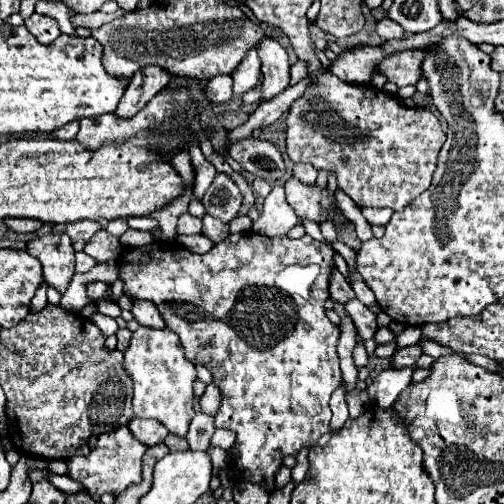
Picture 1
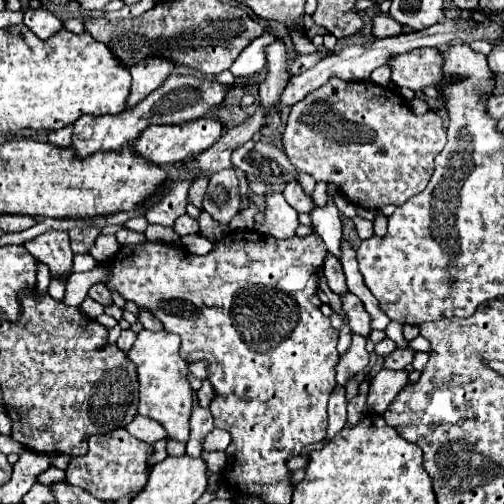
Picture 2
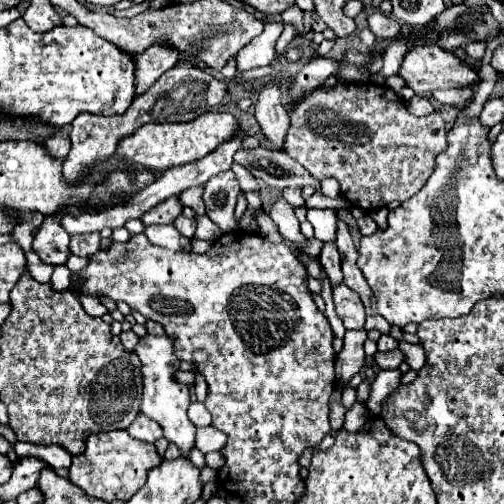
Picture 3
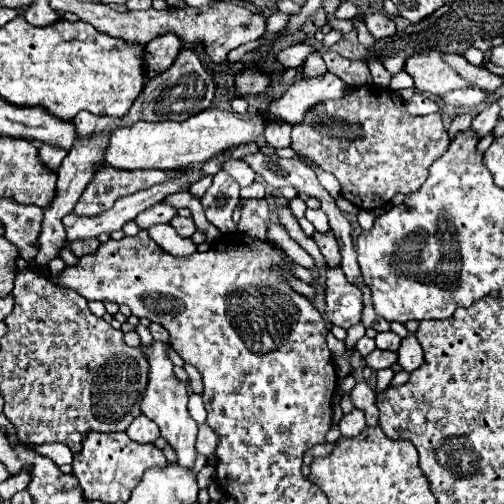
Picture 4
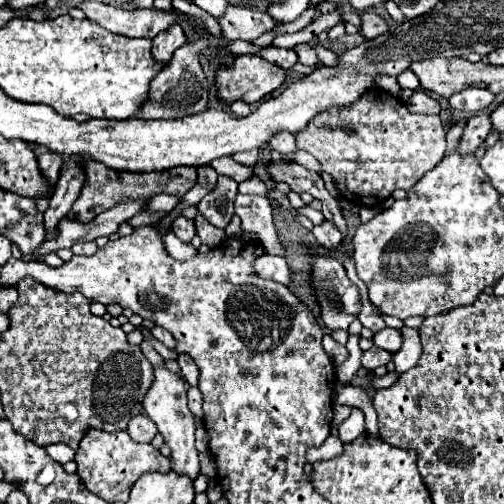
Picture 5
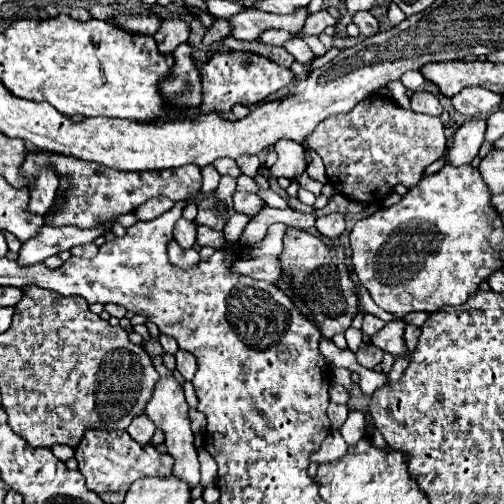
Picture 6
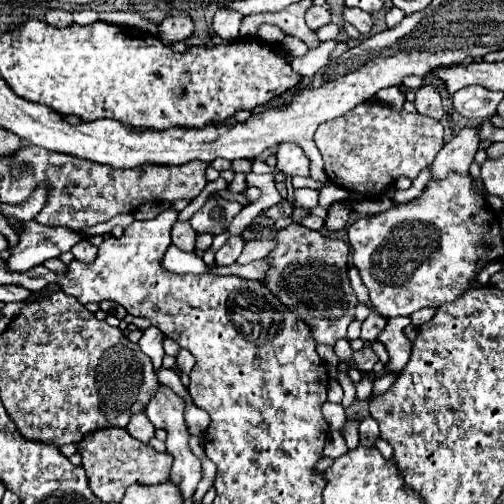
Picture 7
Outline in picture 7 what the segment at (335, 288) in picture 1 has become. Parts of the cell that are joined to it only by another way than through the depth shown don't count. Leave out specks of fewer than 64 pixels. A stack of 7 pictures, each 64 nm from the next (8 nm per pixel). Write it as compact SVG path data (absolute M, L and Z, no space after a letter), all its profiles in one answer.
M334 202L334 204L328 208L328 216L326 216L326 220L324 220L324 228L326 228L326 230L332 230L332 232L342 230L342 228L346 226L346 222L348 222L348 214L350 214L350 208L348 208L348 206Z

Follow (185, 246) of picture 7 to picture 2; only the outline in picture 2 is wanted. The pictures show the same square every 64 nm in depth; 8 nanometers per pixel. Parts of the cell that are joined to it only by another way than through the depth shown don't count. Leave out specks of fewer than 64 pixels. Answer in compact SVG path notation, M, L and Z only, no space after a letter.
M188 214L180 216L174 224L174 230L180 234L180 236L186 236L186 234L196 234L198 232L198 220L190 218Z

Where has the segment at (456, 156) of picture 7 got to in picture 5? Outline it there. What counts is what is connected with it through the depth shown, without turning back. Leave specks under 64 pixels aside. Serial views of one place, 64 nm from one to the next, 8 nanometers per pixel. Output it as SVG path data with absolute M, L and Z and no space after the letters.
M480 112L476 116L468 118L468 124L464 128L462 134L462 142L460 142L460 150L464 154L474 154L474 150L486 140L486 136L492 130L492 120L490 120L490 112Z

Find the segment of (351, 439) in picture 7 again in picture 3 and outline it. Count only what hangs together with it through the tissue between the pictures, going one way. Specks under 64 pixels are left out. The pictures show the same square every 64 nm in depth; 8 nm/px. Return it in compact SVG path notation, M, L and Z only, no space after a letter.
M356 400L356 402L352 404L352 408L346 412L344 428L346 428L348 432L356 432L364 422L366 422L366 406L364 406L364 402Z

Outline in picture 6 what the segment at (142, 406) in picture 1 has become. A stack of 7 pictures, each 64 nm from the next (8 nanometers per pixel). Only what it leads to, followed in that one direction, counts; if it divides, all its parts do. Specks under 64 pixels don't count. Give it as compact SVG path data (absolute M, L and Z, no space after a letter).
M174 374L160 378L156 382L156 388L152 392L152 398L146 404L146 416L160 428L166 436L164 444L168 448L168 454L174 458L174 476L180 480L188 480L190 486L200 482L200 464L196 456L196 446L194 446L194 434L190 430L190 418L188 418L188 404L184 398L184 390L180 380L176 380Z

